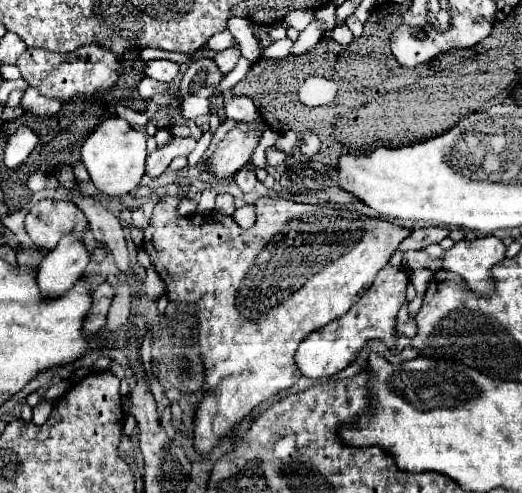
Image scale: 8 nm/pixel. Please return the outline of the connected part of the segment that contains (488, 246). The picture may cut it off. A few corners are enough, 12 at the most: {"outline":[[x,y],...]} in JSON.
{"outline":[[462,239],[442,269],[466,277],[472,291],[494,291],[490,271],[504,261],[500,239]]}

